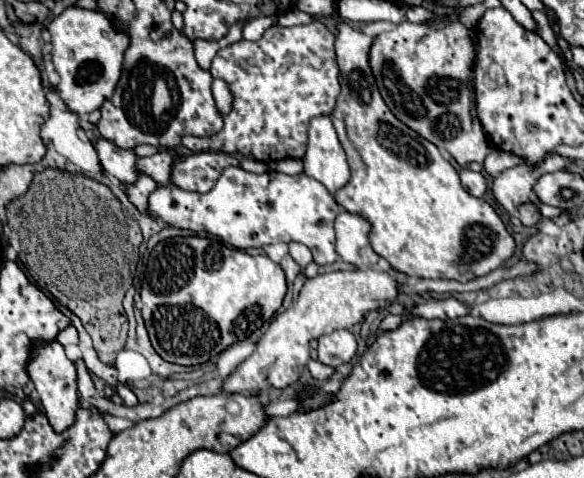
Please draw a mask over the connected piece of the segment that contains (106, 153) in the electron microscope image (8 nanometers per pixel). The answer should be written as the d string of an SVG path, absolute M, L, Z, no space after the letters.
M102 137L94 141L94 149L96 149L100 165L104 167L106 173L120 179L122 183L132 183L138 179L136 155L132 149L120 149Z

